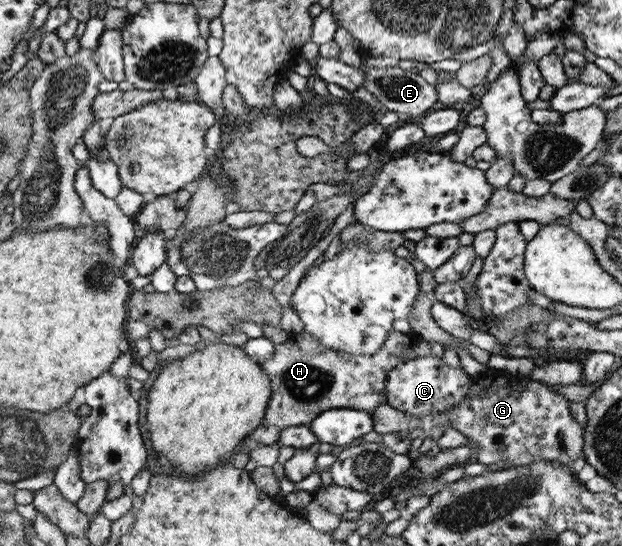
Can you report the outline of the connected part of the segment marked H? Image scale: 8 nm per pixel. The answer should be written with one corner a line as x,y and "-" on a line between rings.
393,329
388,334
383,348
375,354
351,354
344,353
321,344
312,334
300,332
296,337
287,339
284,343
274,346
274,354
270,359
265,359
260,363
267,371
268,377
272,383
272,398
268,402
267,412
263,418
263,424
259,425
250,438
267,446
279,448
278,438
283,430
292,426
308,425
315,420
321,413
331,409
349,408
353,410
362,410
371,412
377,405
384,405
387,402
387,376
397,365
404,364
408,360
417,357
443,357
443,344
439,342
425,342
415,340
407,333
397,332

